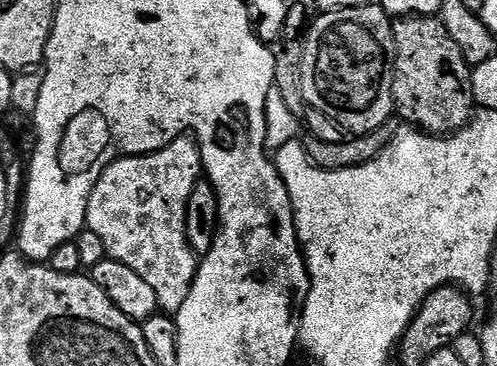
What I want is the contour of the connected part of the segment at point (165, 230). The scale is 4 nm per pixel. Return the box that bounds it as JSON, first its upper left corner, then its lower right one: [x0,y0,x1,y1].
[87,134,201,314]

